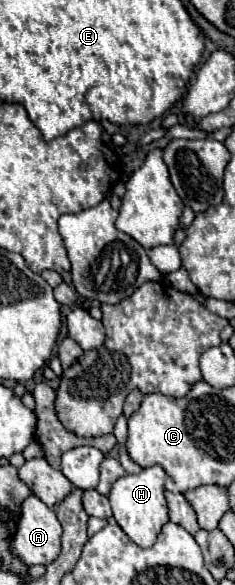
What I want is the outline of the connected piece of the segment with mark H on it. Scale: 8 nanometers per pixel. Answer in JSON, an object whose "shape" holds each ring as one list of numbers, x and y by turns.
{"shape":[[160,466,144,468,140,474,126,474,114,482,110,492,110,504,114,510,114,518,120,528,142,548,150,548,156,542,162,526,168,522,168,508,164,500,164,478,166,472]]}

